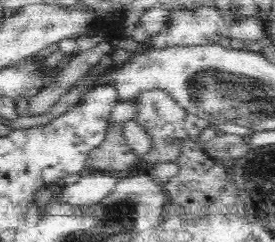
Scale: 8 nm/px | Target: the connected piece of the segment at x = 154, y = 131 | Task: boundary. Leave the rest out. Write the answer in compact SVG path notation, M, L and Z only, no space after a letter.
M152 90L147 92L140 92L137 97L137 106L139 112L135 121L141 129L151 139L151 149L149 153L139 157L139 161L148 161L149 163L167 163L175 162L179 157L179 145L174 144L175 141L181 140L196 140L203 129L207 128L210 123L207 123L202 118L193 116L183 109L169 94L163 90Z

